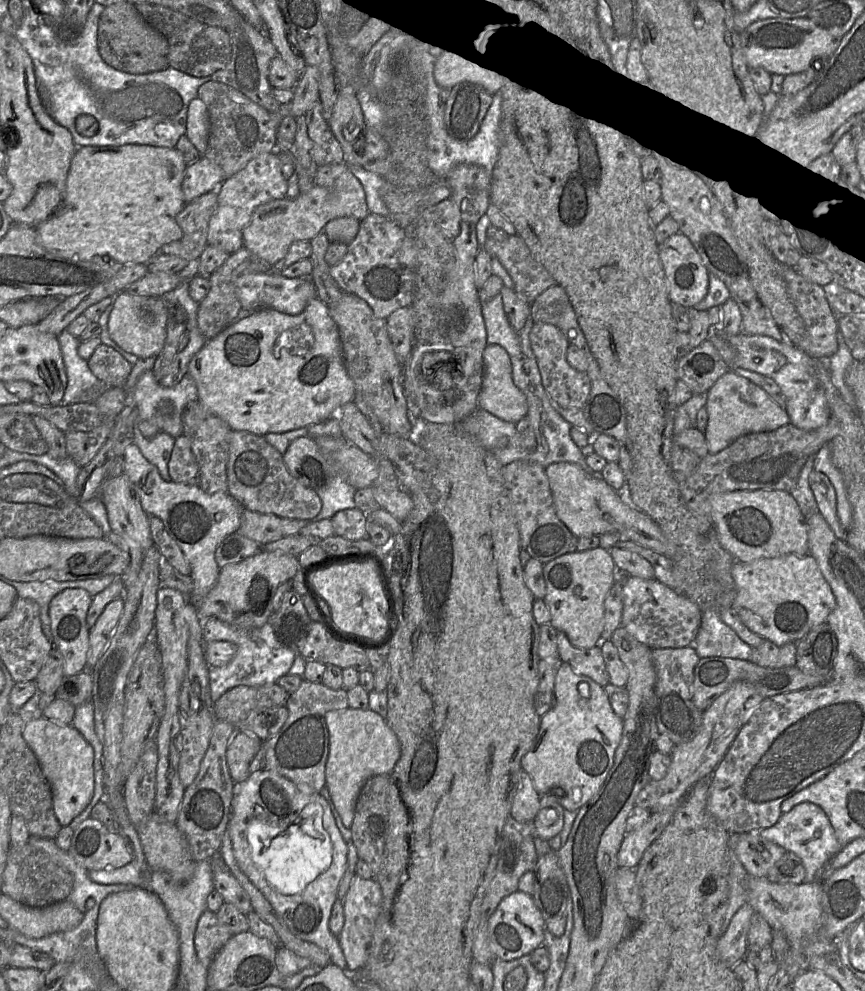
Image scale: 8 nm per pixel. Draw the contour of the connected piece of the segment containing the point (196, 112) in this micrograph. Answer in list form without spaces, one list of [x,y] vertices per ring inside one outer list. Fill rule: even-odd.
[[[196,97],[192,99],[187,111],[186,134],[196,149],[203,155],[208,149],[210,115],[205,103]]]

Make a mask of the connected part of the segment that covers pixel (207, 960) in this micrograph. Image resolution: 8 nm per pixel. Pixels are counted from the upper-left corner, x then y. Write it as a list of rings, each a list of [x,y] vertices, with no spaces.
[[[207,909],[200,916],[194,937],[195,950],[200,962],[207,968],[216,954],[233,935],[219,923],[215,912]]]

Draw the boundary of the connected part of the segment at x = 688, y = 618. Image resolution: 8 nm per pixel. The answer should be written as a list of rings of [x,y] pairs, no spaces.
[[[624,576],[622,624],[638,641],[653,649],[693,646],[702,622],[702,608],[657,579]]]

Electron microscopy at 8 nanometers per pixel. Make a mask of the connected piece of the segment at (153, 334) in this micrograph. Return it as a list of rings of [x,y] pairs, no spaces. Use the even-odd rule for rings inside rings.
[[[120,292],[115,296],[114,308],[109,317],[109,335],[123,350],[140,359],[157,357],[165,344],[168,316],[168,306],[161,297]]]

